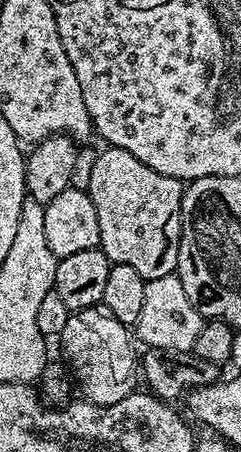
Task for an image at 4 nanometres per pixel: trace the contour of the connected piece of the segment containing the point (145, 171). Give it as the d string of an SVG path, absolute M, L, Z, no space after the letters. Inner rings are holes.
M104 148L104 153L91 165L85 188L97 207L97 227L99 228L99 248L110 259L112 265L133 267L144 281L161 279L175 273L179 240L181 239L181 199L184 182L176 177L161 175L153 167L145 167L137 155L129 155L124 149Z

